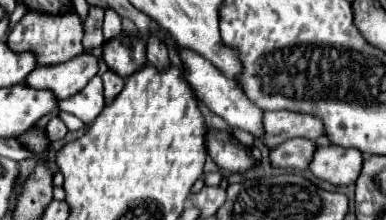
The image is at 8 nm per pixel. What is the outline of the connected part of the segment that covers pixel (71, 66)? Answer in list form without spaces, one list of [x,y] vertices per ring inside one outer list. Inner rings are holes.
[[[84,51],[82,55],[76,55],[74,59],[70,59],[70,63],[58,63],[58,67],[36,67],[36,71],[26,77],[26,85],[34,89],[50,89],[56,95],[56,99],[66,99],[78,93],[98,73],[98,63],[100,63],[98,57]]]

